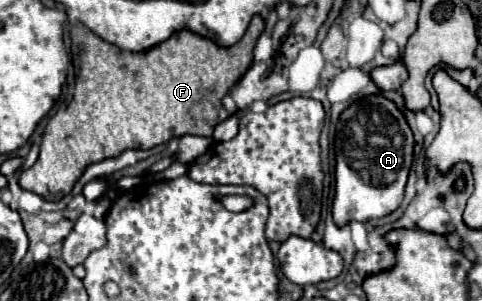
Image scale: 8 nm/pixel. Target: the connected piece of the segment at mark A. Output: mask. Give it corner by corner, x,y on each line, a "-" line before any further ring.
383,94
363,96
341,112
335,134
333,220
337,226
351,220
381,218
401,204
413,166
413,146
413,132
405,114

